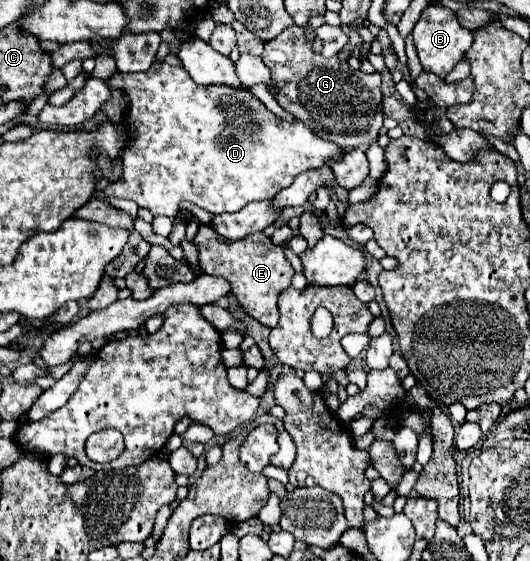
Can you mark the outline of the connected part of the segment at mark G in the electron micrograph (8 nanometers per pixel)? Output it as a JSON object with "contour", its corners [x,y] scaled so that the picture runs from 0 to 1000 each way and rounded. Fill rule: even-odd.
{"contour":[[[609,29],[583,36],[575,50],[553,43],[500,78],[496,111],[511,121],[511,143],[519,150],[515,175],[553,203],[560,214],[579,221],[609,250],[625,250],[643,264],[696,260],[711,250],[715,228],[723,225],[723,168],[719,168],[719,132],[685,132],[681,125],[662,125],[640,96],[613,103],[591,89],[591,75],[579,71],[575,53],[609,43]]]}

